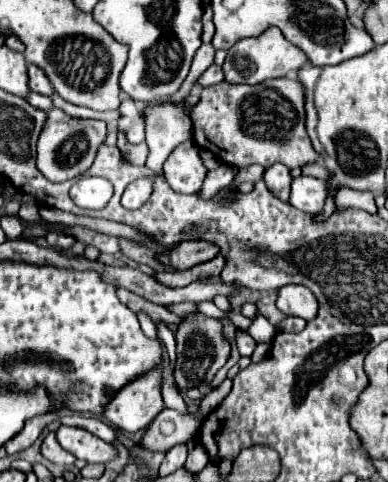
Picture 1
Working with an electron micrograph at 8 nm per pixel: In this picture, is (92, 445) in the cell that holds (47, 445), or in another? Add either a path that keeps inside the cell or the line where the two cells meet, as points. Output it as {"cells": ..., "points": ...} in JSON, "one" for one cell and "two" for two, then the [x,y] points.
{"cells":"two","points":[[56,432],[56,438],[58,439],[58,442],[67,451],[73,452],[74,456],[77,459]]}

